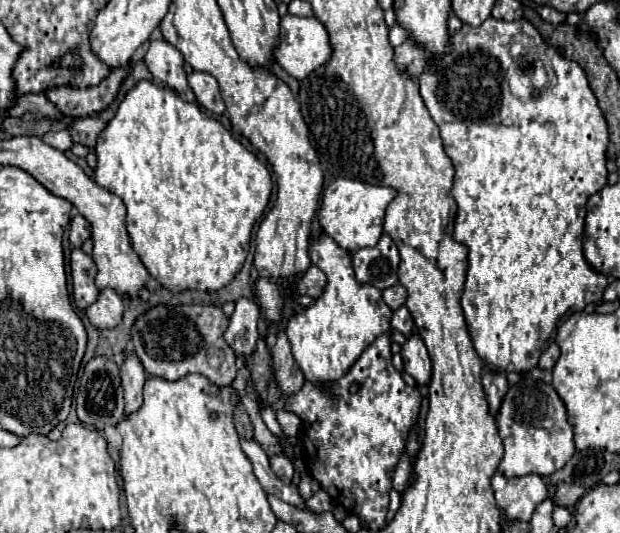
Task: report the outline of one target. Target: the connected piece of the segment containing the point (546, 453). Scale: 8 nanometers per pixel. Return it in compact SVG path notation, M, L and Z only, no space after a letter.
M523 377L509 387L497 413L497 429L505 445L505 455L499 463L499 473L505 477L521 477L529 473L549 477L561 469L575 451L573 431L557 391L553 385L529 377Z

